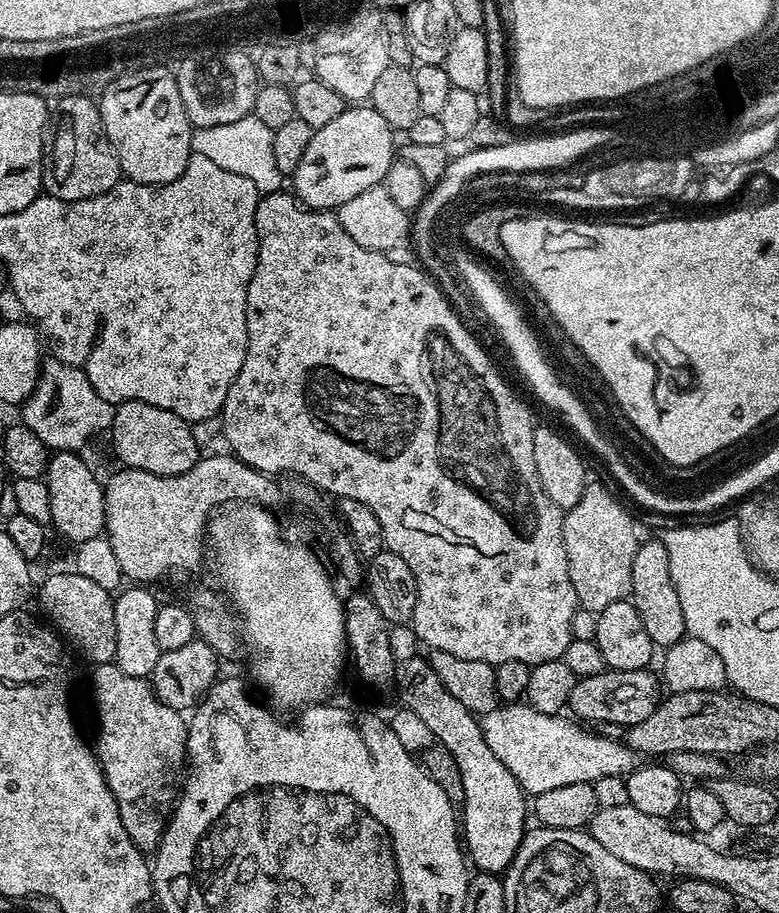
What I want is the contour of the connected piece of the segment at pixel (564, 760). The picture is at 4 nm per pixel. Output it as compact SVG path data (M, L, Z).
M508 702L485 713L481 728L490 750L530 796L576 782L589 784L598 778L627 777L642 764L640 754L627 743L600 732L588 732L565 715L542 714L524 702Z

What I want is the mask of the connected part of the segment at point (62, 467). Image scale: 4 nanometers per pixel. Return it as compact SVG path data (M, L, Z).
M56 452L48 461L48 512L52 515L52 524L60 536L65 536L72 546L86 542L104 531L104 484L88 469L86 461L76 452Z

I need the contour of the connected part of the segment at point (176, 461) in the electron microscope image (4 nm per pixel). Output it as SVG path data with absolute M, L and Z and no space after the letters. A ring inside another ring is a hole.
M141 400L115 405L115 410L110 437L112 448L123 467L146 470L155 476L177 476L186 474L186 470L202 458L202 447L194 442L191 433L192 424L178 418L178 414Z

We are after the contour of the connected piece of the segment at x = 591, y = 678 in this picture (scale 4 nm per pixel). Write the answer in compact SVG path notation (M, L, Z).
M605 670L577 679L574 690L570 692L568 708L577 721L603 726L631 726L650 718L662 699L662 684L652 670Z

